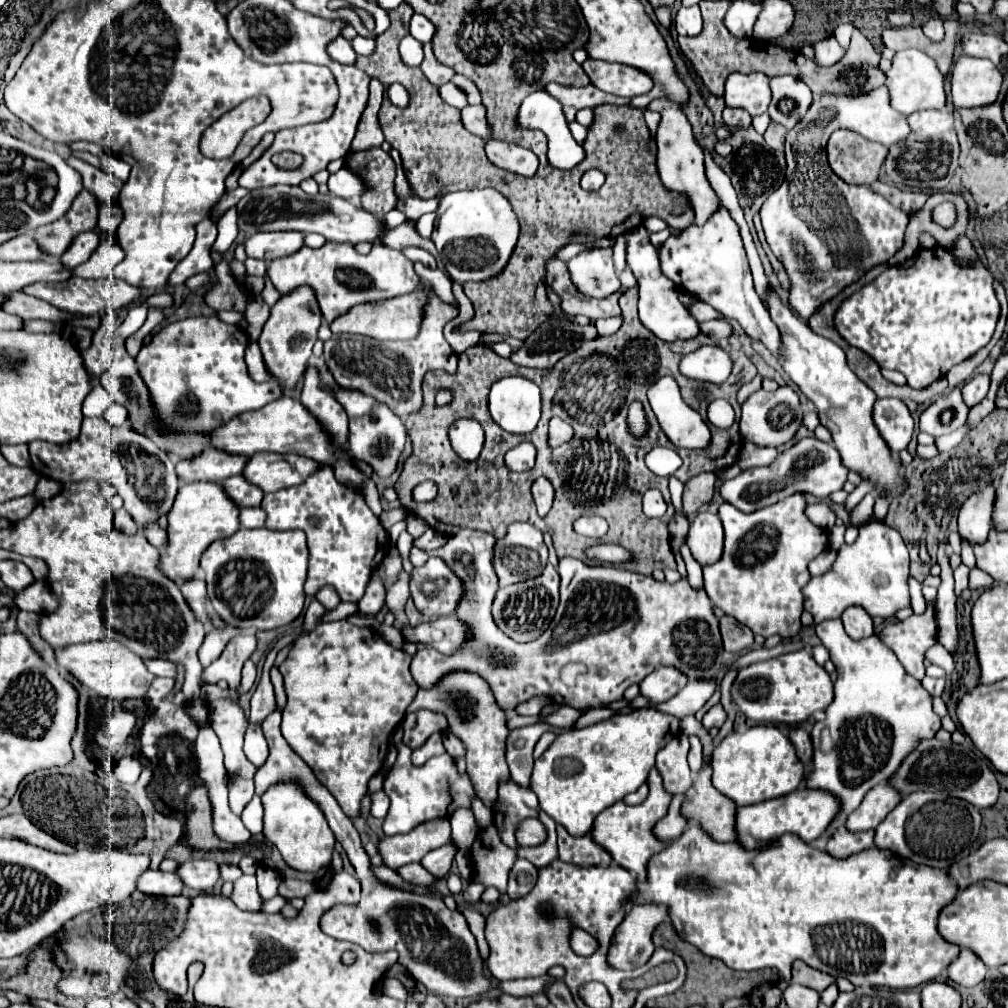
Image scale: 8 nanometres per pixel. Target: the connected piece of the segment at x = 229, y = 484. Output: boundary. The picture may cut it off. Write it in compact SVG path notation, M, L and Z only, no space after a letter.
M242 476L226 478L222 482L222 486L230 494L230 498L234 502L238 502L242 508L244 506L260 506L260 502L264 498L262 490L258 490L258 486L250 486L250 482L246 482L246 478L242 478Z

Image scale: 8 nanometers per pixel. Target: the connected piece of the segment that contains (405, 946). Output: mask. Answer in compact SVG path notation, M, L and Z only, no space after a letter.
M278 708L264 718L262 730L270 746L270 756L256 770L256 794L264 794L268 786L280 782L282 778L298 778L306 794L314 798L322 808L336 840L348 854L348 860L354 866L356 876L362 884L362 900L354 906L334 906L332 910L328 910L322 916L322 930L332 938L360 944L368 952L396 950L400 954L398 962L404 964L408 972L428 988L428 992L438 994L442 998L478 998L482 994L488 994L492 990L492 978L484 972L484 960L480 958L476 938L470 932L464 914L458 910L448 910L442 898L420 896L384 884L372 872L370 856L366 854L360 842L360 834L354 828L352 820L342 812L342 808L326 790L326 786L322 786L314 778L310 766L306 766L306 762L290 748L290 744L284 742L284 736L280 732Z

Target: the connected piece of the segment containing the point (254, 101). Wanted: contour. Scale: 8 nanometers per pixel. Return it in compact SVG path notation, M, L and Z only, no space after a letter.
M266 96L248 98L234 110L218 118L204 134L200 150L210 158L230 158L242 140L244 132L266 120L270 114L270 100Z

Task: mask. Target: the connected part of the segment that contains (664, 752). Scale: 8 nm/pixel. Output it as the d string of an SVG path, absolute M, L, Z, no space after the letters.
M682 734L670 740L656 756L656 766L664 776L664 788L670 794L688 792L692 788L692 774L686 762L688 754L688 736Z

